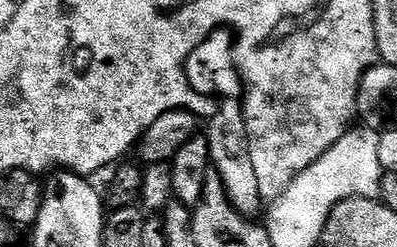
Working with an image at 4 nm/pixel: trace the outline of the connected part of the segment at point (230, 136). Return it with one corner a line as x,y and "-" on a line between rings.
220,28
217,36
210,38
206,45
194,52
189,78
194,85
205,87
211,94
219,98
227,97
227,101
217,106
217,112
204,125
204,136
210,148
210,164
219,172
232,207
243,216
254,219
258,217
258,212
263,212
264,202
256,180
256,171
252,168
250,136
246,134
243,102
239,100
244,93
244,82
238,73
238,64
234,62
234,38
235,34
229,28

